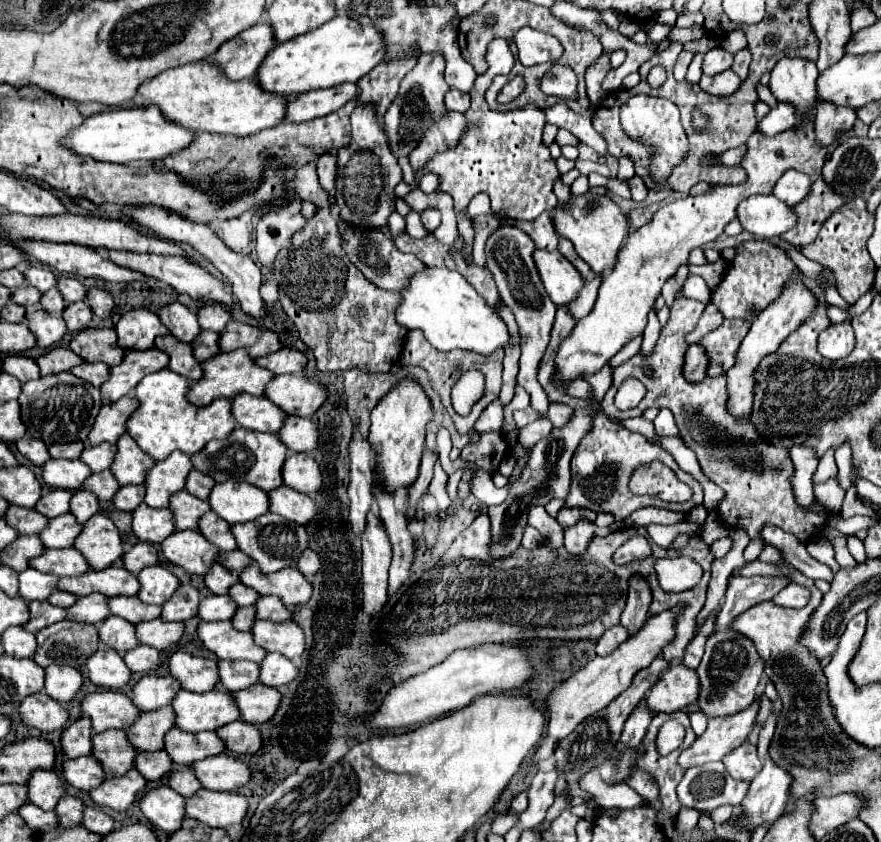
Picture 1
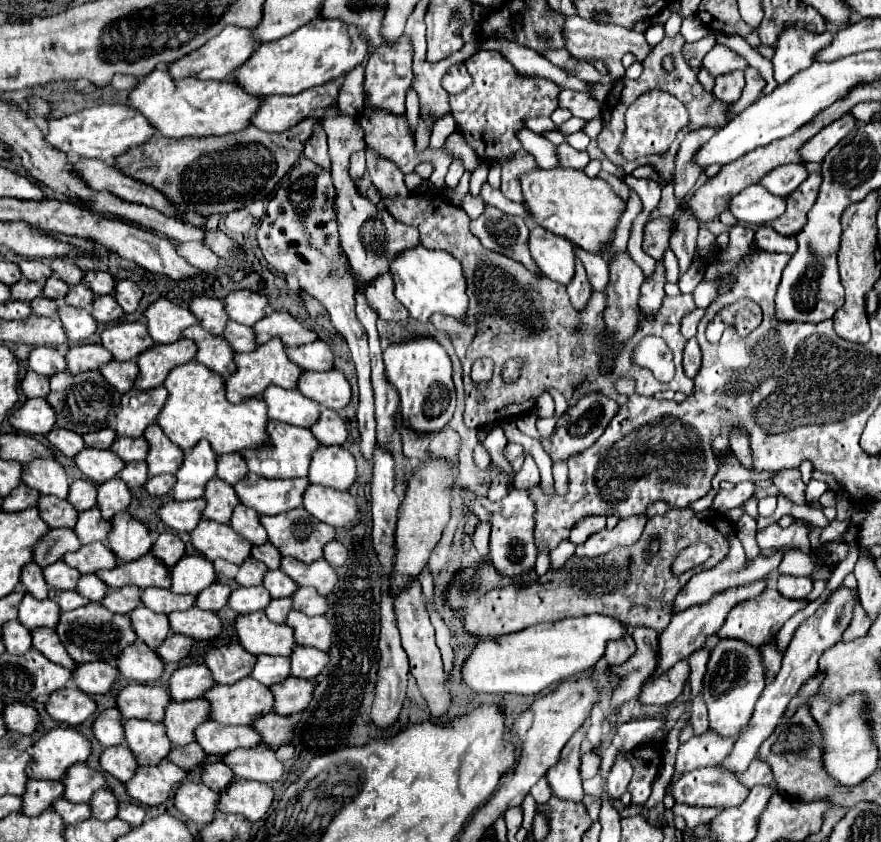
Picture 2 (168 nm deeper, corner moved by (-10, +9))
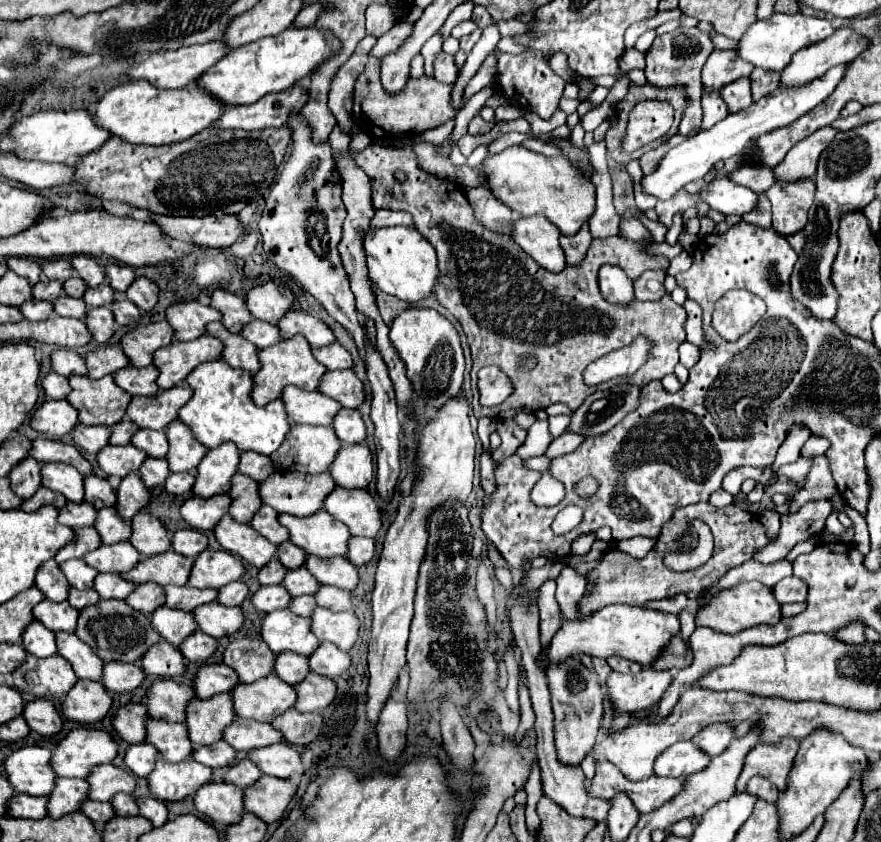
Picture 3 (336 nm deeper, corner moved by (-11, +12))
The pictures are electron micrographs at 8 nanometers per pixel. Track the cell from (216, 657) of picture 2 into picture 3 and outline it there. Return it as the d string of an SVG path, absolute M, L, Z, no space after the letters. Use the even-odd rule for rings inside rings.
M239 639L225 647L223 663L231 667L241 683L251 683L271 675L275 653L261 639Z

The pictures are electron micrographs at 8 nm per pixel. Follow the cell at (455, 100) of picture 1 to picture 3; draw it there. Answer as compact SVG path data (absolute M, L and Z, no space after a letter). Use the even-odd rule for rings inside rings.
M439 53L435 63L435 79L441 81L441 83L447 83L447 85L453 85L455 79L457 79L457 65L455 65L455 57L453 55L447 55L447 53Z

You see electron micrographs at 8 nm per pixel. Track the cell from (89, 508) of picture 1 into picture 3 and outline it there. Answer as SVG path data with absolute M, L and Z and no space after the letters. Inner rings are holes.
M131 473L121 479L117 491L117 515L129 521L135 513L139 513L149 503L149 489L139 479L139 473Z

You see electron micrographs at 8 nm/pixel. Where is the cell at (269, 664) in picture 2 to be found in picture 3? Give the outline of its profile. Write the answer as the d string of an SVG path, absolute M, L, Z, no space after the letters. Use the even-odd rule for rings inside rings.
M279 653L275 657L273 669L279 675L279 679L283 679L289 685L299 683L309 673L307 671L307 657L295 655L295 653Z

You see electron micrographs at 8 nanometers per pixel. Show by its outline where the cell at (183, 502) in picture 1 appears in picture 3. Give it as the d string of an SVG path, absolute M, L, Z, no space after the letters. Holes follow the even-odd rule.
M233 475L231 487L229 487L229 515L239 523L249 523L255 511L261 507L261 499L257 493L257 481L247 479L245 475Z

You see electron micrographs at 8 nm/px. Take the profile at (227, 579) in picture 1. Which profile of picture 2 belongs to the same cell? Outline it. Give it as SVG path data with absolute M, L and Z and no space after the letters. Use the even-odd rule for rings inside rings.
M248 558L242 566L240 566L240 572L236 574L236 582L240 586L260 586L262 580L264 580L264 574L268 572L268 568L254 560L254 558Z

